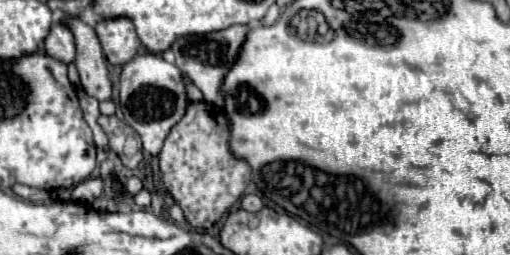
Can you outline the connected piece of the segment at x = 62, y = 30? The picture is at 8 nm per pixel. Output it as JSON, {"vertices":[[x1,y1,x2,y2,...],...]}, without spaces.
{"vertices":[[55,22,47,40,45,40,45,52,51,58,57,58,59,62,71,64,75,58,75,44,69,28,63,22]]}

